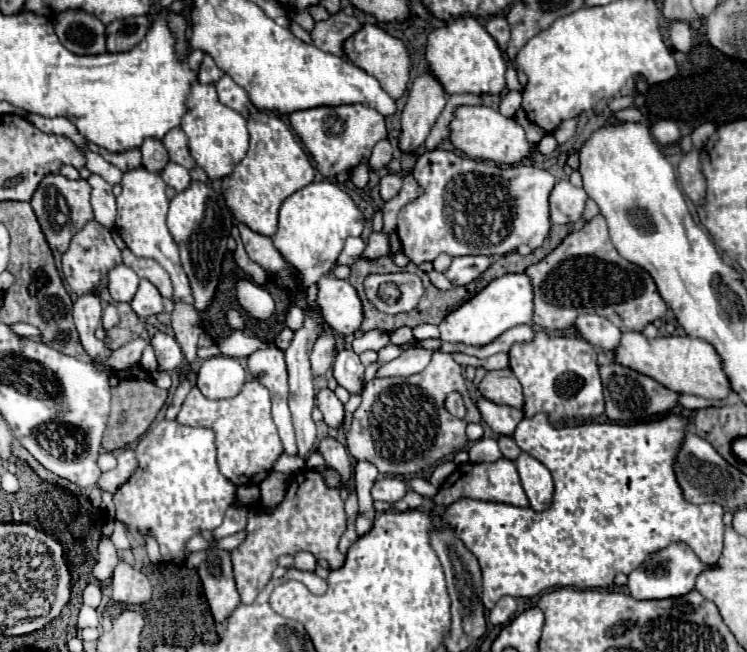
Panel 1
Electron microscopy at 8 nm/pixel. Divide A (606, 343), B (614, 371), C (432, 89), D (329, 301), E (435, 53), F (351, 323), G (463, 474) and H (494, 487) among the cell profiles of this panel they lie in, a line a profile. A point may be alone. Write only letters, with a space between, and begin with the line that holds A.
A
B
C
D F
E
G H

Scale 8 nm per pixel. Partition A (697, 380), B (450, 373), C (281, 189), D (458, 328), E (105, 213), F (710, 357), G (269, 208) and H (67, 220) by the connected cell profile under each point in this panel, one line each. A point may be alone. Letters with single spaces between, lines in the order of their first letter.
A F
B
C G
D
E
H

